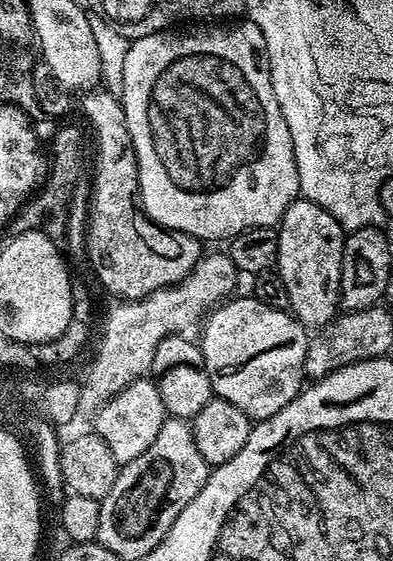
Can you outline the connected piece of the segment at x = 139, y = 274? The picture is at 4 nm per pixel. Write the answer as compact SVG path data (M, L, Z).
M103 88L85 93L83 98L84 114L96 133L96 171L90 177L86 258L96 269L97 280L116 300L145 298L150 292L182 281L201 258L202 242L180 230L168 230L144 213L138 160L126 124L123 101Z

